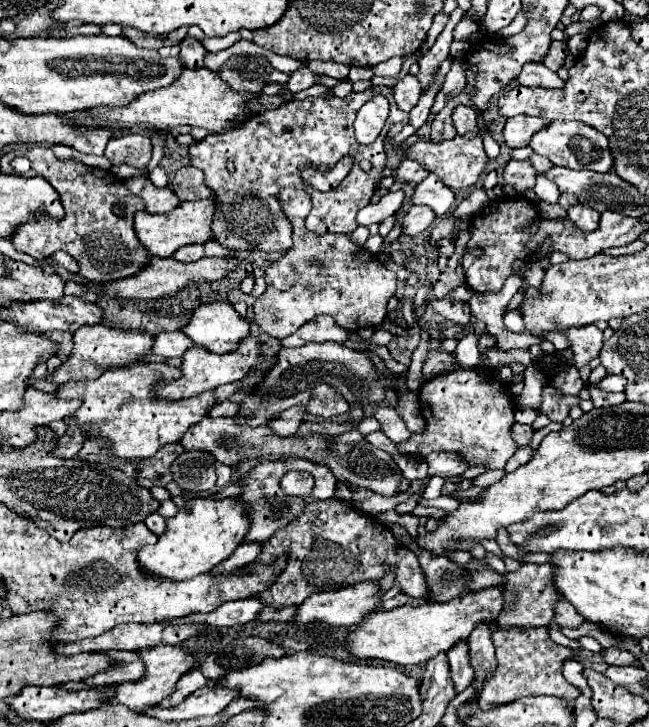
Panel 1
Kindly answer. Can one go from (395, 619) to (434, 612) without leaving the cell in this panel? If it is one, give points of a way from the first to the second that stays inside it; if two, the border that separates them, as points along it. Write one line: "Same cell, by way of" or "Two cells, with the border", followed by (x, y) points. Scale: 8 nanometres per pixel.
Same cell, by way of (413, 620)

